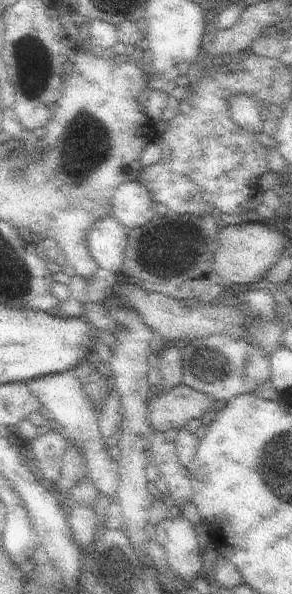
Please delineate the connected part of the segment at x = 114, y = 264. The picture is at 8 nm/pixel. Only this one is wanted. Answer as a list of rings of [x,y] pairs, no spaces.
[[[113,216],[95,220],[93,228],[89,228],[85,234],[85,242],[91,258],[101,270],[121,276],[123,254],[127,248],[127,230]]]

